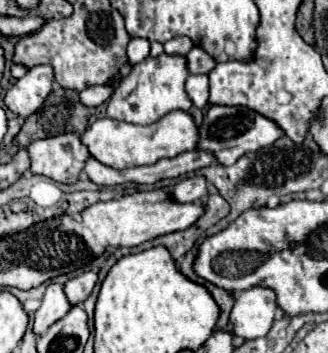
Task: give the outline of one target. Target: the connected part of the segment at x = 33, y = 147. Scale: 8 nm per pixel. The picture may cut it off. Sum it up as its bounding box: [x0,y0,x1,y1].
[28,133,90,183]

